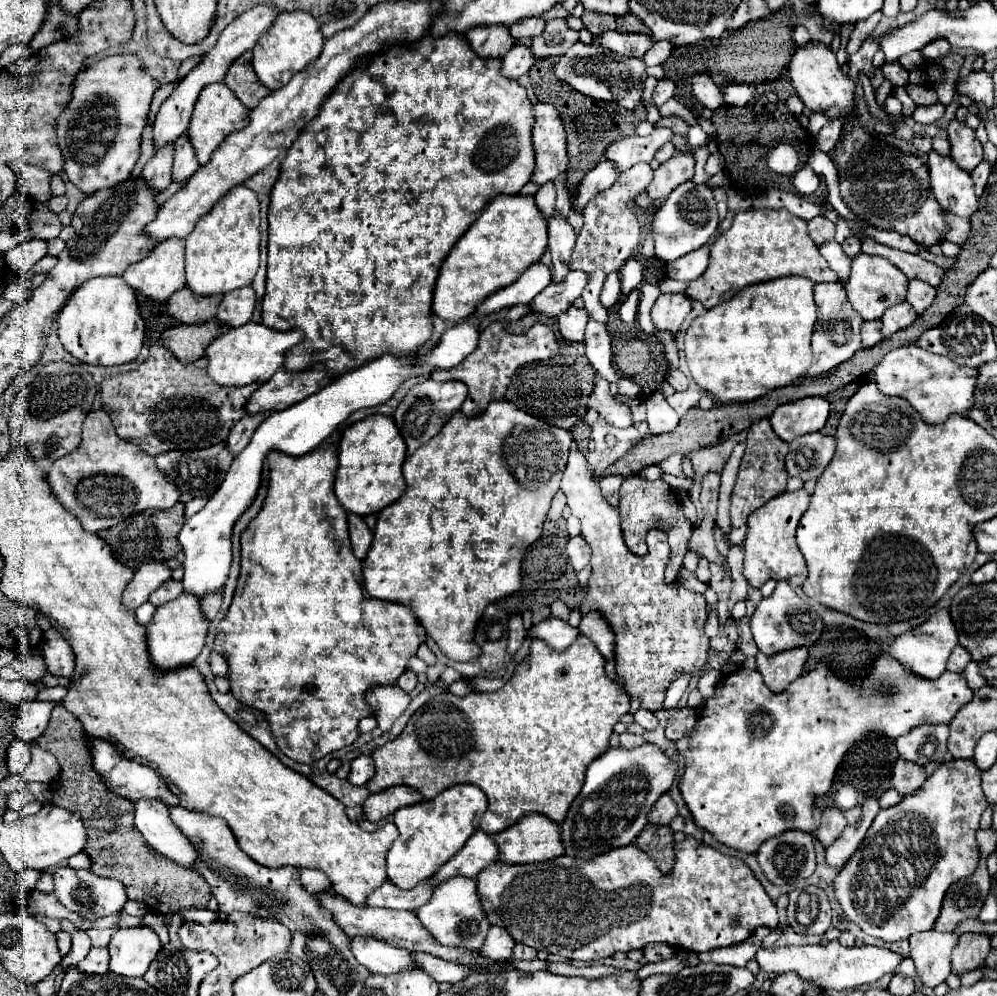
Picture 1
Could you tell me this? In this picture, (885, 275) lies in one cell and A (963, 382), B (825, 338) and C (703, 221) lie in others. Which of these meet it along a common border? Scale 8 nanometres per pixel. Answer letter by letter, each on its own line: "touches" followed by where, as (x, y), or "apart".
A: apart
B: touches (855, 309)
C: apart

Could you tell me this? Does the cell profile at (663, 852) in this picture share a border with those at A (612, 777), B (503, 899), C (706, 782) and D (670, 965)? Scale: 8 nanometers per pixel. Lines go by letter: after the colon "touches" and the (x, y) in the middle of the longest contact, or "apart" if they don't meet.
A: touches (640, 832)
B: touches (655, 861)
C: apart
D: apart

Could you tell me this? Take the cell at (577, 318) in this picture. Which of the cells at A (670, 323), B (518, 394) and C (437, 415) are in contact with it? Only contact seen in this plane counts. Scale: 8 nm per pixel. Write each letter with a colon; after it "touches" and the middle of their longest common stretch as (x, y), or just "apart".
A: apart
B: touches (570, 341)
C: apart

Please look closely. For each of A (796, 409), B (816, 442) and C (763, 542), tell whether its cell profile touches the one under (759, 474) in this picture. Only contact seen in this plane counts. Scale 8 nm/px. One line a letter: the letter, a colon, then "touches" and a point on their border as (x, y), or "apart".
A: touches (775, 432)
B: touches (784, 461)
C: touches (757, 509)

